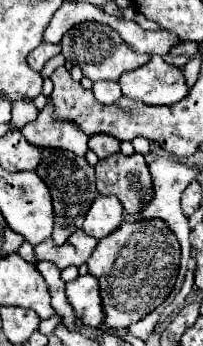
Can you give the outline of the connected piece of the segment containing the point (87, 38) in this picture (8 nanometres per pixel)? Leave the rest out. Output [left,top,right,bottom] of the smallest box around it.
[61,23,151,81]

